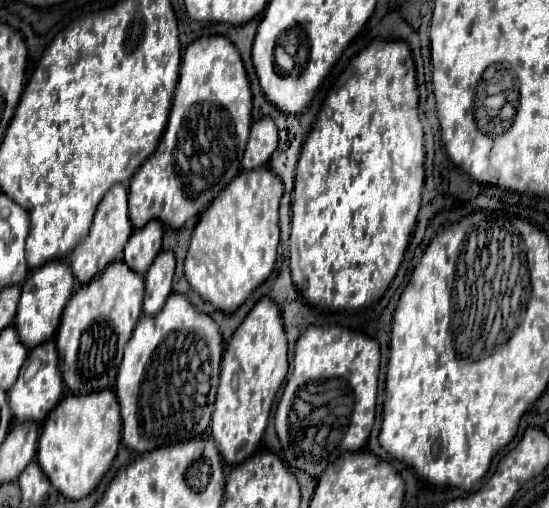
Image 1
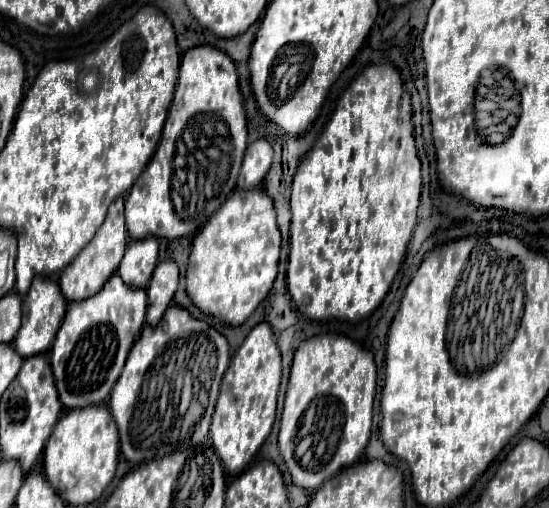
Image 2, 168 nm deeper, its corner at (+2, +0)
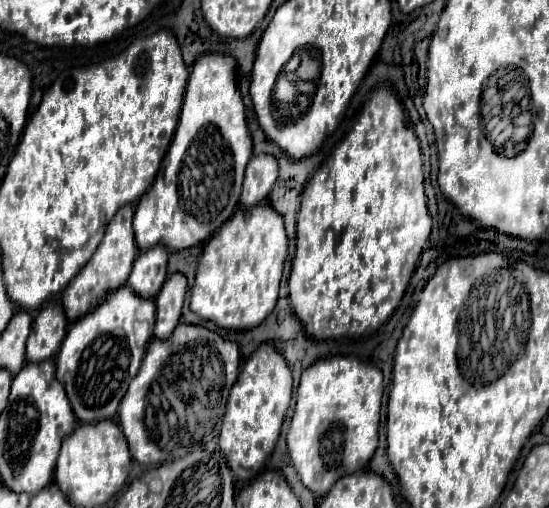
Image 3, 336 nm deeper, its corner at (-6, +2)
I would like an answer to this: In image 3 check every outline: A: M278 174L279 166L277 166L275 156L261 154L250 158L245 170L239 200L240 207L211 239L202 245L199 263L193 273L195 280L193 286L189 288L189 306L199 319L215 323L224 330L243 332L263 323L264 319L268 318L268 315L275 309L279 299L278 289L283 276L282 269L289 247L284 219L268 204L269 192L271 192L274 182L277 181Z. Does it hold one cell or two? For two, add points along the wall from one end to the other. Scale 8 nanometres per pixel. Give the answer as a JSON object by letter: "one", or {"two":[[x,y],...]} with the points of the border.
{"A":{"two":[[267,203],[263,202],[254,206],[240,207]]}}

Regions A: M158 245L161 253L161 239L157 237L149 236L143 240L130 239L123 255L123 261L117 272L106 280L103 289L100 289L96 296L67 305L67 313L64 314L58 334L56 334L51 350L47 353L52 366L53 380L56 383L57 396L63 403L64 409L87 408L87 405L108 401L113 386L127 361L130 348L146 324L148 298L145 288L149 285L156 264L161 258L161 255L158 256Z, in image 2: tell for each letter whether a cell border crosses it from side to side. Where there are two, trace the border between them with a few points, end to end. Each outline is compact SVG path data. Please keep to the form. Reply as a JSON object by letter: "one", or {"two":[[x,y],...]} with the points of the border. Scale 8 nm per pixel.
{"A":{"two":[[117,271],[119,276],[129,286],[144,289]]}}

